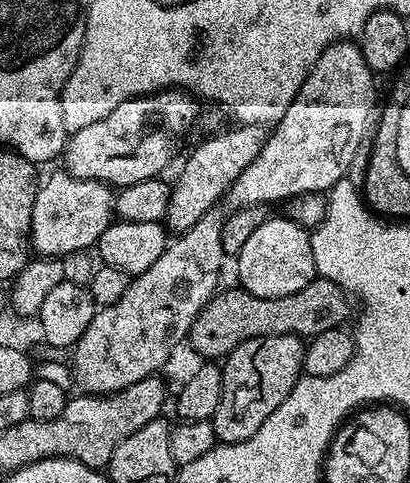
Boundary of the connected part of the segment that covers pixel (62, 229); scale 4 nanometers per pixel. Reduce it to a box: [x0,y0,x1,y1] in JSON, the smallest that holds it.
[29,171,115,259]

